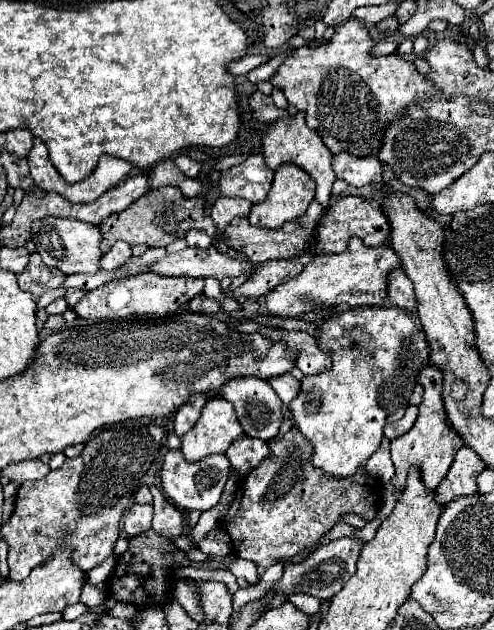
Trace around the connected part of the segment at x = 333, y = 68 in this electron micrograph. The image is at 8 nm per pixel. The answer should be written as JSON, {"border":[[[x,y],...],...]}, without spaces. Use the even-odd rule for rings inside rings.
{"border":[[[349,18],[329,42],[293,50],[281,64],[281,72],[271,80],[275,86],[281,86],[289,104],[305,114],[307,126],[321,136],[333,154],[377,154],[391,122],[401,120],[411,104],[439,100],[441,96],[439,88],[419,74],[411,60],[399,54],[373,56],[373,46],[375,42],[363,22]]]}

